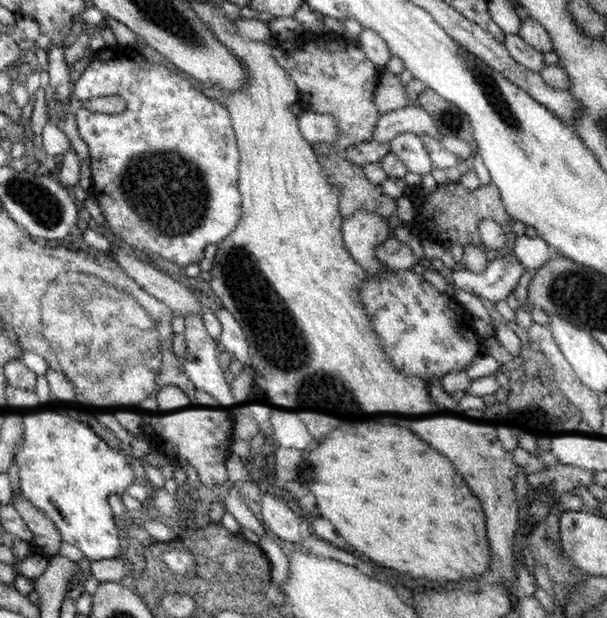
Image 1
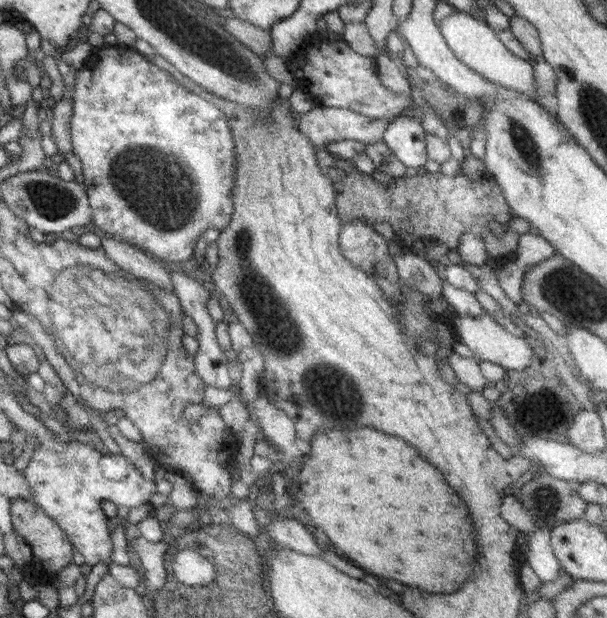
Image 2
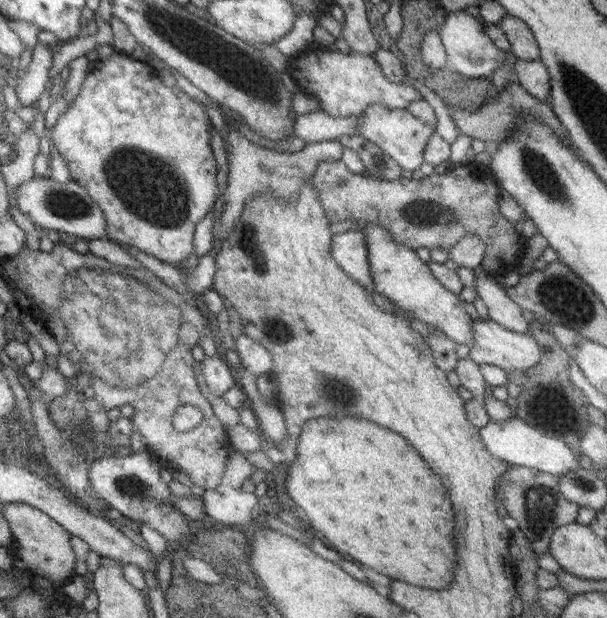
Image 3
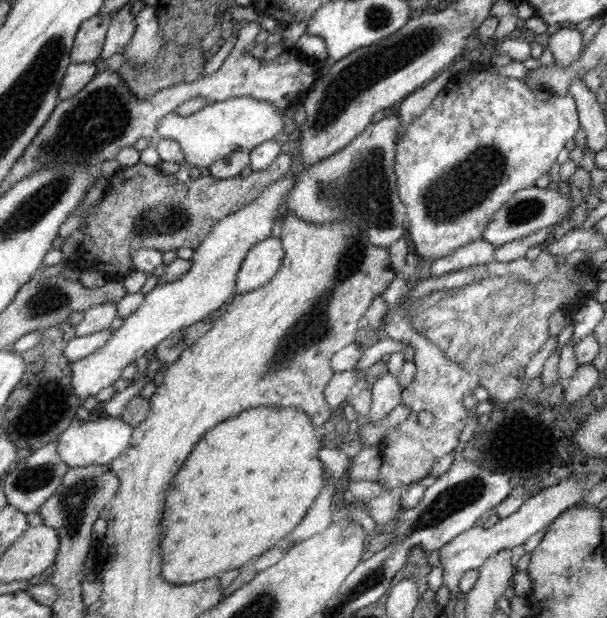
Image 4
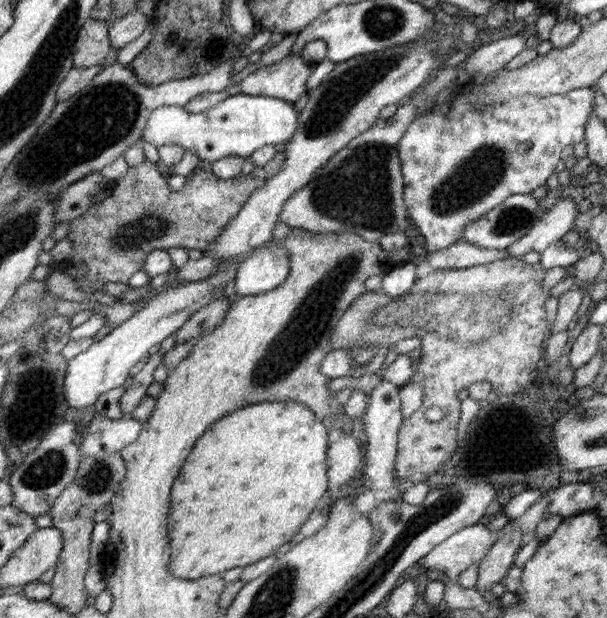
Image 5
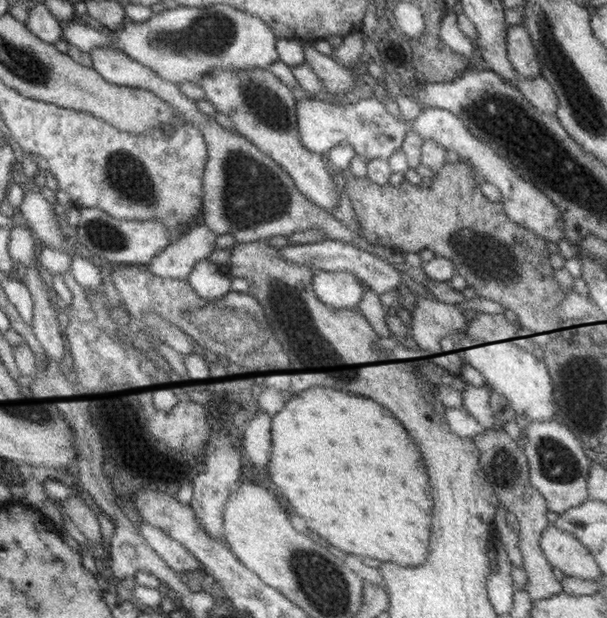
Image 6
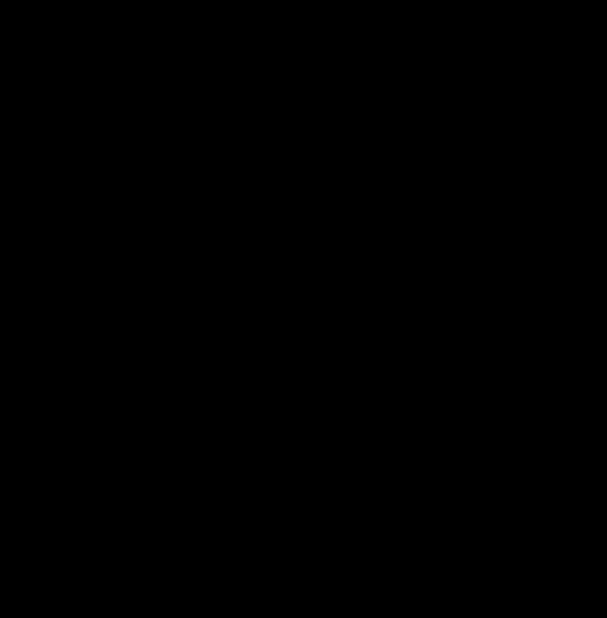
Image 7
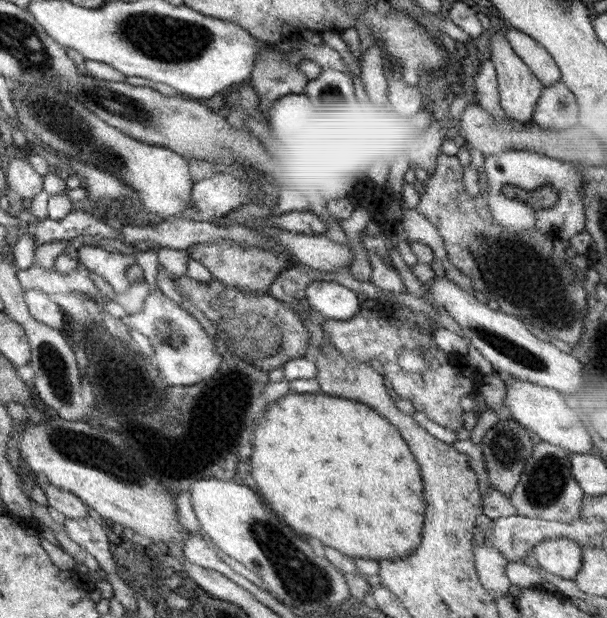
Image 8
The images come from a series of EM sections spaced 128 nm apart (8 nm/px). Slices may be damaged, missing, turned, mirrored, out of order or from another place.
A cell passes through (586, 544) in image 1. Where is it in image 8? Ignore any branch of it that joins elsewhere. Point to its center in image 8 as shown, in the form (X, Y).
(562, 558)

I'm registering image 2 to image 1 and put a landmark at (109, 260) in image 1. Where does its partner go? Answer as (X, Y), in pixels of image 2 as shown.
(109, 252)

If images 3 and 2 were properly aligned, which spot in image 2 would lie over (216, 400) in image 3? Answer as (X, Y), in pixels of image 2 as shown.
(216, 400)

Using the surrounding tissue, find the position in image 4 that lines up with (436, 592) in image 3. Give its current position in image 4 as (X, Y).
(170, 592)

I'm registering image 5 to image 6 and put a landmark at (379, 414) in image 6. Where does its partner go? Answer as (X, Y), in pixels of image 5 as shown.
(226, 422)

